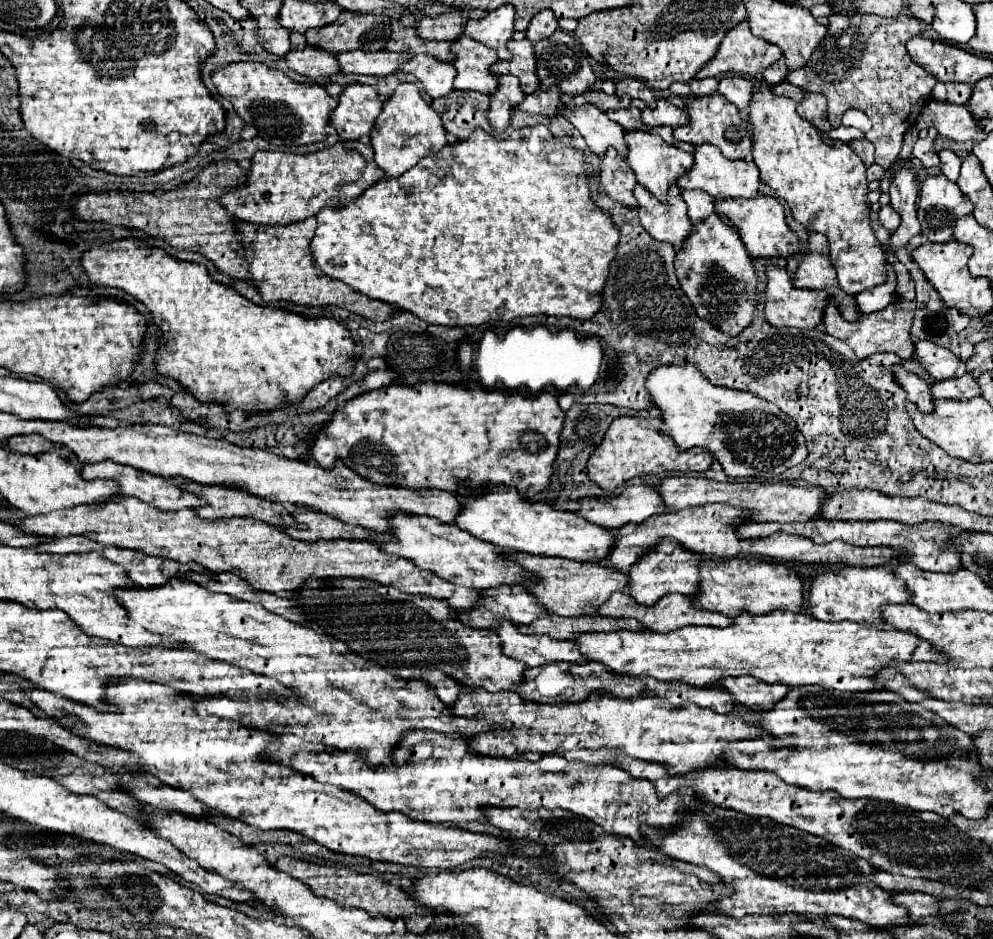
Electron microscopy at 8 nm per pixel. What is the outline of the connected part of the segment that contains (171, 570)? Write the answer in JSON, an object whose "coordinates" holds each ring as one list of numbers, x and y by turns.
{"coordinates":[[107,547,103,555,113,559,115,563,121,563,127,569,129,579,133,579,141,587,163,587,163,585,167,585,167,581,171,581,173,577,179,577,187,571,207,573,207,575,215,577,209,569,205,569,199,563,183,565,183,563,177,563,171,559,141,555,141,551,125,551,125,549,117,549,117,547]]}

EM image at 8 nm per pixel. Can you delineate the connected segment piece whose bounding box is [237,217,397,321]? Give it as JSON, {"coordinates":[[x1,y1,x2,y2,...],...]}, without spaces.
{"coordinates":[[309,217,297,225,285,225,281,229,271,227,271,225,245,225,245,223,239,223,237,227,243,233,245,249,249,251,251,281,267,303,291,301,305,307,337,305,371,321,387,321,389,317,397,313,397,309,393,309,391,305,369,299,353,291,349,285,337,279,331,279,321,269,317,269,311,247,309,247,311,239,315,237,315,227,317,227,315,217]]}

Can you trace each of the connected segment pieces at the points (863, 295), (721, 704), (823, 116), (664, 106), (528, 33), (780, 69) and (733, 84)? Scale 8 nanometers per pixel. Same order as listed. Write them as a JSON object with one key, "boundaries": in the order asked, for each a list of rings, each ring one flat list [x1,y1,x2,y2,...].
{"boundaries":[[[887,263,887,281,879,287,873,287,869,291,861,291,859,295,855,295,855,301,857,301,857,309,859,313,873,313,877,309,885,309,893,297,895,297,895,273,893,273,893,267]],[[721,687,695,689,693,697,697,697,697,705,699,707,709,707,715,713,729,713,735,707,733,697,725,689,721,689]],[[805,93,803,101,797,103,797,113,813,123,819,131,829,131,831,125,827,121,827,101,821,93]],[[659,98,656,101,655,109,645,109,643,111,643,123,645,125,669,125,669,127,679,127,679,125,687,125,689,117,683,109,675,107,673,103,669,103,665,98]],[[545,9,545,11,539,11,539,13,531,19,529,27,525,29,525,39,529,39,531,43,537,43,537,41,541,41,541,39,551,37,551,33,553,33,555,29,557,29,557,19,555,19,553,11]],[[777,59,773,65,769,65,765,71,763,71,763,79,769,83,769,85,775,85,775,83,781,83,785,79,785,63,783,59]],[[725,77,721,79,717,91,727,101,737,105,739,111,743,111,753,101,753,93,757,91,757,87,761,87,763,83,765,83,763,79,753,79,753,77]]]}

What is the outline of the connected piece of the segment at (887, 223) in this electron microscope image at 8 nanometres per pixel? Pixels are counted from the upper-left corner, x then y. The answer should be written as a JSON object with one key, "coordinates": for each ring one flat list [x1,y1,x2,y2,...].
{"coordinates":[[885,205,885,207,881,207,881,211,879,211,879,219,881,219,881,225,885,227,885,229,889,229,891,233,897,229,897,225,901,223,901,215,897,215,897,211,891,207,891,205]]}

